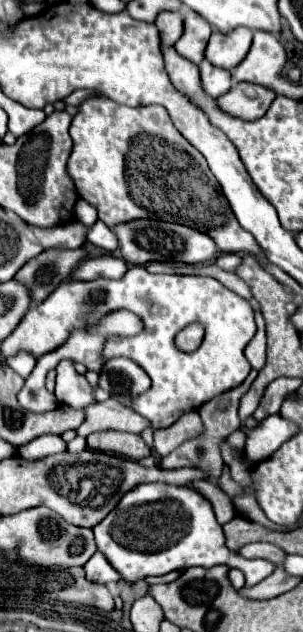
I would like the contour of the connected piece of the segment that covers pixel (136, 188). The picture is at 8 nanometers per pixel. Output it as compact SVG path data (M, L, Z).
M96 94L80 104L78 114L70 126L70 136L74 140L74 148L68 160L68 174L76 184L78 196L98 210L98 218L106 226L112 228L120 222L136 218L158 218L164 222L202 230L216 242L218 252L250 252L262 256L256 240L236 222L236 216L232 214L220 190L220 184L208 170L204 158L200 158L200 154L196 154L196 148L192 148L188 140L184 140L184 136L172 126L166 108L156 104L128 108L106 98L104 94Z

